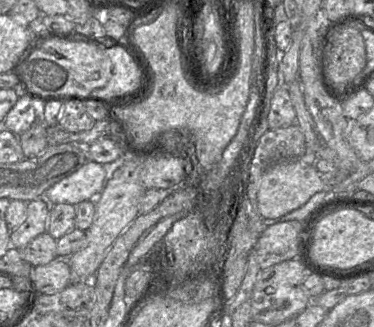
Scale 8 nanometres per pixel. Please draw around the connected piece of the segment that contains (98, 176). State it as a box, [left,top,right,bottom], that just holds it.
[44,161,109,205]

